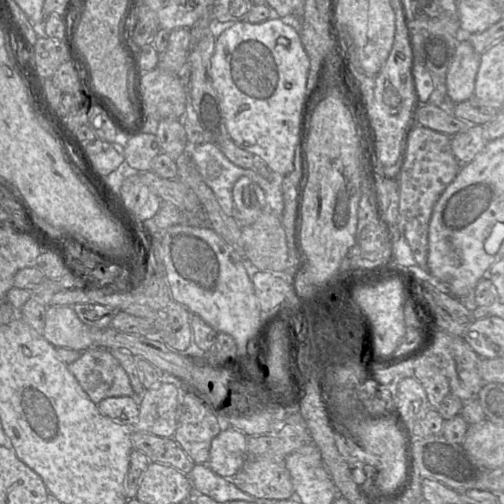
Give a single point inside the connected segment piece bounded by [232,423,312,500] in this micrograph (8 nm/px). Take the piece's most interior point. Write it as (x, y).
(264, 474)

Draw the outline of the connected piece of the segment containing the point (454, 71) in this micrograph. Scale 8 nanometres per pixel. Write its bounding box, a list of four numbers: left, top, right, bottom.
[446,37,480,104]

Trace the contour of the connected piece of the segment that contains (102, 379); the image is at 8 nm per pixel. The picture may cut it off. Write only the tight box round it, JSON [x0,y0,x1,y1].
[67,347,134,405]

